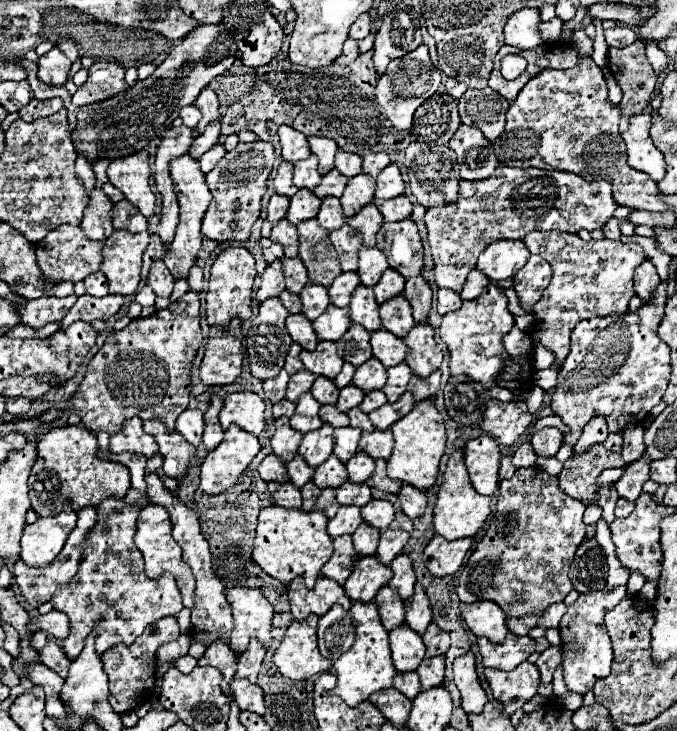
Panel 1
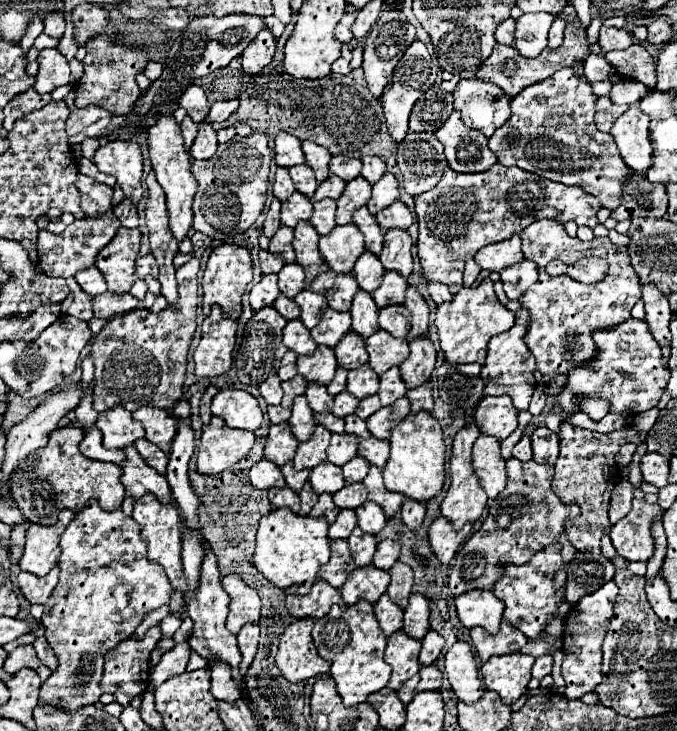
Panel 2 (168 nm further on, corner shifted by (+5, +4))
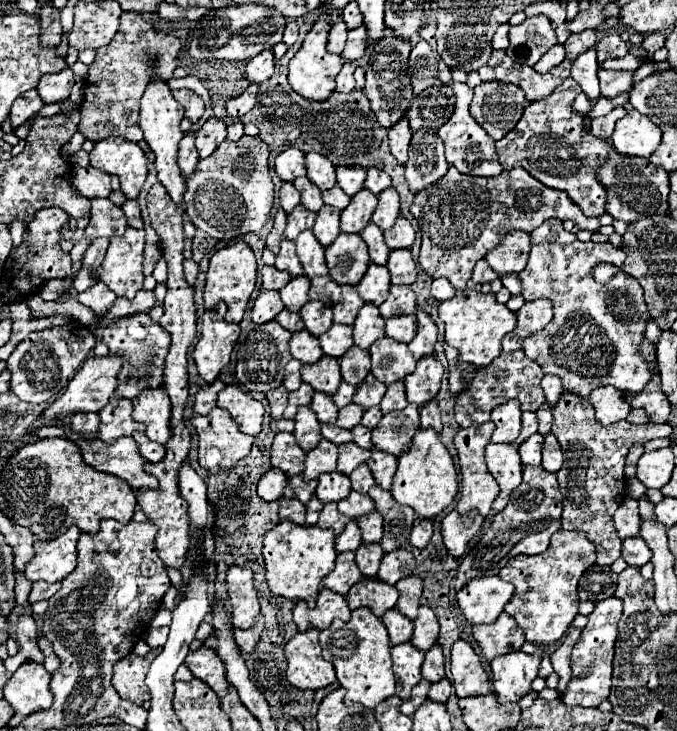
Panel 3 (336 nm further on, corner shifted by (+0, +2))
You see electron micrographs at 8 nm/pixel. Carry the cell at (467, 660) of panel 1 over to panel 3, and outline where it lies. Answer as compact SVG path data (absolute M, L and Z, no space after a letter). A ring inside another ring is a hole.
M457 640L451 646L451 674L457 698L489 694L489 676L469 642Z

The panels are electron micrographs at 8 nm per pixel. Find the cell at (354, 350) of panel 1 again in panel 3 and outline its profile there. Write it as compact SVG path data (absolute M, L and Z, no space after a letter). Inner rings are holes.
M351 346L339 362L341 362L343 380L351 386L359 386L365 380L365 376L369 374L369 368L371 368L369 352L365 352L357 346Z

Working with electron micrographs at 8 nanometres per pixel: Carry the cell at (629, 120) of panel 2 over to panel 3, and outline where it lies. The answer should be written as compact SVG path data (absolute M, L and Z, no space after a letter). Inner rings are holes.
M629 110L615 124L611 144L617 152L649 158L661 142L661 130L637 110Z

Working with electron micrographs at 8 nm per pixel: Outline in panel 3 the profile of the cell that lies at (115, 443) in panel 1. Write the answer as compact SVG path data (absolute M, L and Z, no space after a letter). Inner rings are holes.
M111 396L109 402L97 412L99 414L99 432L97 436L103 442L113 444L117 438L121 436L131 436L135 430L145 430L145 426L141 426L139 422L133 420L131 416L131 400L121 398L121 396Z

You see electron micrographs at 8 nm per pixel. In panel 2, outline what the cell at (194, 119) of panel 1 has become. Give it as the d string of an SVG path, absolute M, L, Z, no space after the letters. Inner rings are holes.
M186 116L186 118L182 120L180 128L182 128L182 136L184 136L184 146L186 146L186 150L190 150L192 142L194 142L194 138L196 138L196 132L198 132L198 124L196 124L190 116Z

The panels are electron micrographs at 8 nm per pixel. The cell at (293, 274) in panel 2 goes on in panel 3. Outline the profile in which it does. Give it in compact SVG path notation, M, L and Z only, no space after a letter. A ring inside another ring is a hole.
M297 276L297 278L291 278L291 282L279 294L281 294L281 300L283 300L283 304L285 304L287 310L299 312L301 306L305 302L309 302L307 292L309 292L309 278Z

